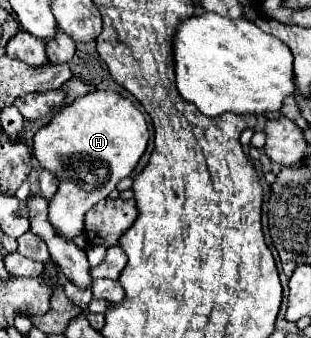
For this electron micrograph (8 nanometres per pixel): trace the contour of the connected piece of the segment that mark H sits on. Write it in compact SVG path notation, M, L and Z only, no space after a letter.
M97 90L83 98L73 100L71 104L63 106L47 126L39 128L33 136L33 156L39 160L39 164L53 172L59 178L59 190L49 202L49 222L51 226L65 238L73 240L83 232L83 216L103 198L109 196L111 190L115 190L117 182L129 176L137 162L141 160L145 148L149 142L149 128L143 112L127 98L123 98L117 92L111 90Z

